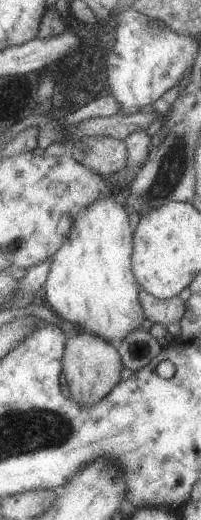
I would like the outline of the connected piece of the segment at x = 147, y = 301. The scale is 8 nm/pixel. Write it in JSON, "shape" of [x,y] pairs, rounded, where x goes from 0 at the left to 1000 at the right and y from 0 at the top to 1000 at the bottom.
{"shape":[[[692,556],[682,571],[711,592],[711,608],[746,615],[751,623],[826,627],[846,619],[886,619],[920,602],[920,581],[900,579],[886,567],[841,575],[781,575]]]}

